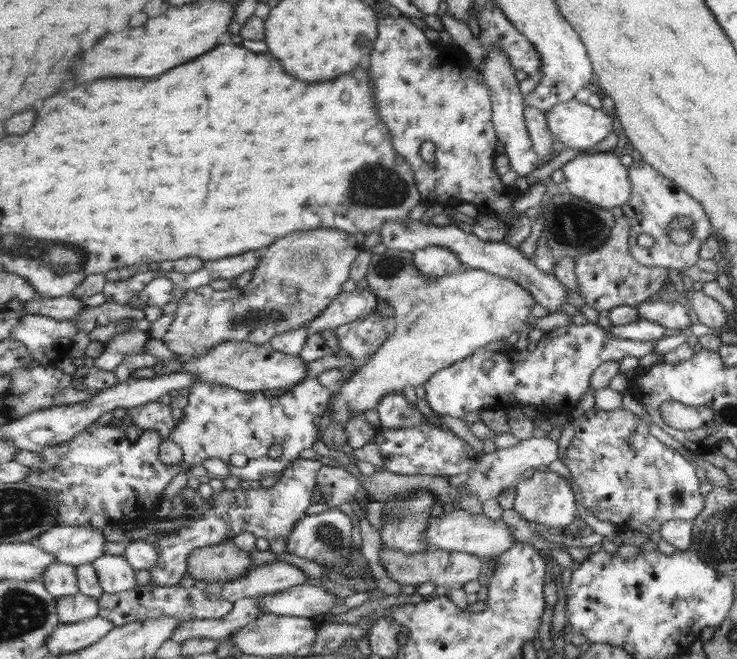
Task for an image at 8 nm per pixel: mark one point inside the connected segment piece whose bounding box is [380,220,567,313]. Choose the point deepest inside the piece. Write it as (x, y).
(500, 258)

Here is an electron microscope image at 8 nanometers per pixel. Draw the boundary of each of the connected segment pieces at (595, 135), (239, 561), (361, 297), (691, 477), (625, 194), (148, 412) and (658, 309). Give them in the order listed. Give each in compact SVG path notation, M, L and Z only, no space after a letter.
M569 99L561 104L557 104L549 114L547 114L547 125L555 137L555 141L560 141L565 148L589 150L591 147L601 142L609 132L613 132L615 118L611 118L604 109L594 109L589 105L581 104L581 101Z
M233 542L198 549L189 557L189 574L199 584L219 580L231 582L249 574L253 567L251 554L241 550Z
M356 288L352 292L343 292L321 316L311 320L307 328L311 334L320 334L327 329L335 332L343 324L368 317L378 308L380 302L381 299L369 289Z
M593 407L582 416L569 420L574 434L562 463L567 466L571 480L576 482L581 492L583 508L594 516L595 520L613 524L618 534L635 530L649 535L659 532L663 522L689 521L699 514L704 505L704 498L699 494L700 483L695 477L695 465L649 434L648 425L643 423L639 416L623 408L605 411Z
M587 151L567 160L560 169L563 173L564 181L561 187L564 191L601 208L621 206L631 194L627 167L613 153Z
M153 402L127 410L132 423L143 431L155 430L165 439L175 430L177 421L173 419L173 408L161 402Z
M645 302L635 308L637 308L640 318L651 320L671 333L682 335L691 325L688 308L680 306L678 303Z

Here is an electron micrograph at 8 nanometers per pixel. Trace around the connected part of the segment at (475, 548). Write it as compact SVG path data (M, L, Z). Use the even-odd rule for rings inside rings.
M457 507L451 513L431 518L425 537L427 537L427 541L432 544L433 548L469 552L469 554L476 554L480 557L491 556L494 559L511 551L511 548L518 544L517 538L513 534L513 528L505 520L493 520L484 512L472 514Z

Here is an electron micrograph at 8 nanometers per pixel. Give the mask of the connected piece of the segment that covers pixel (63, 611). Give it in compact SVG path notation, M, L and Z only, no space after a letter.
M81 592L57 597L57 611L62 623L78 623L99 616L99 601Z

